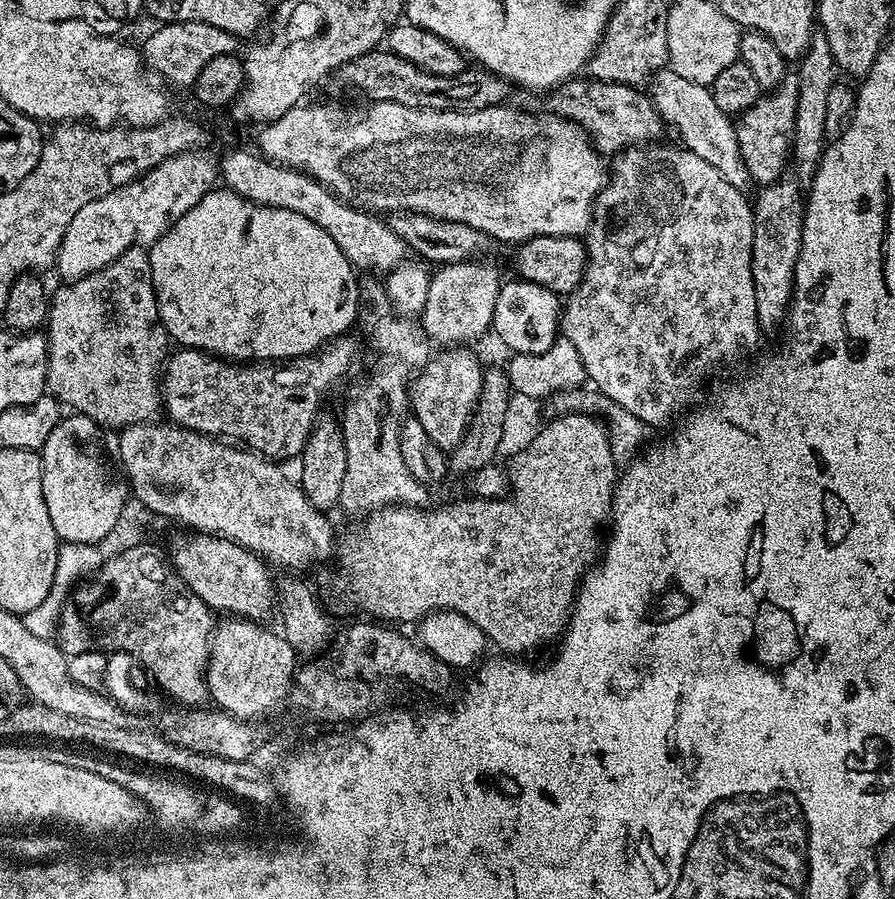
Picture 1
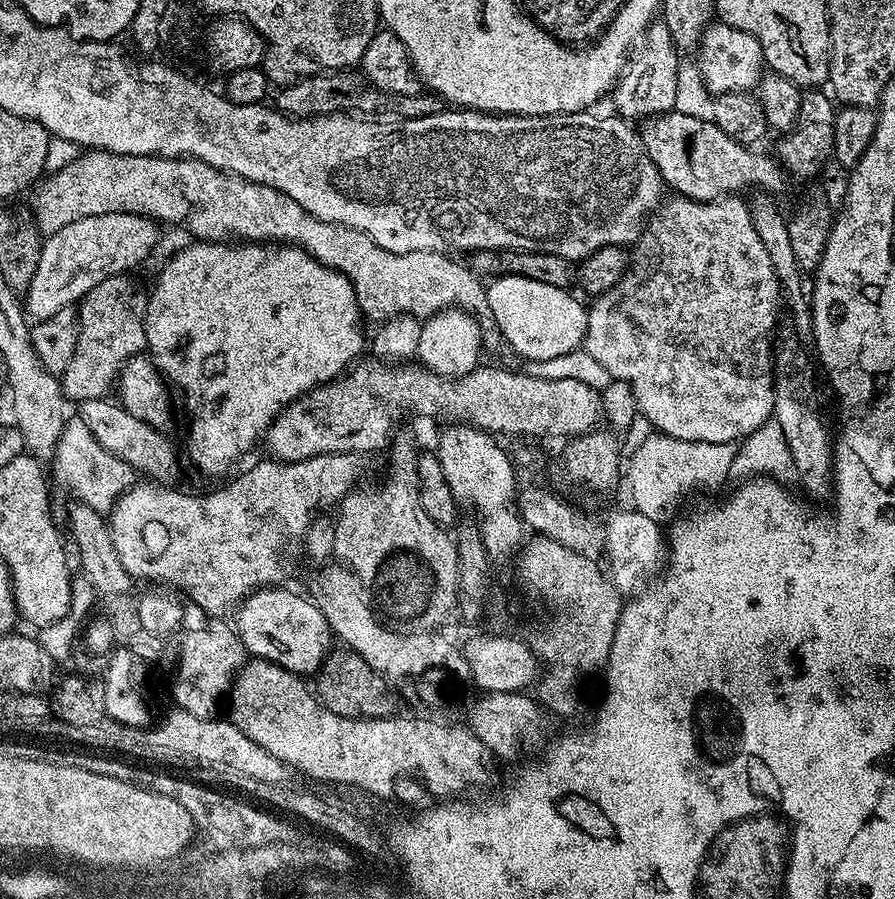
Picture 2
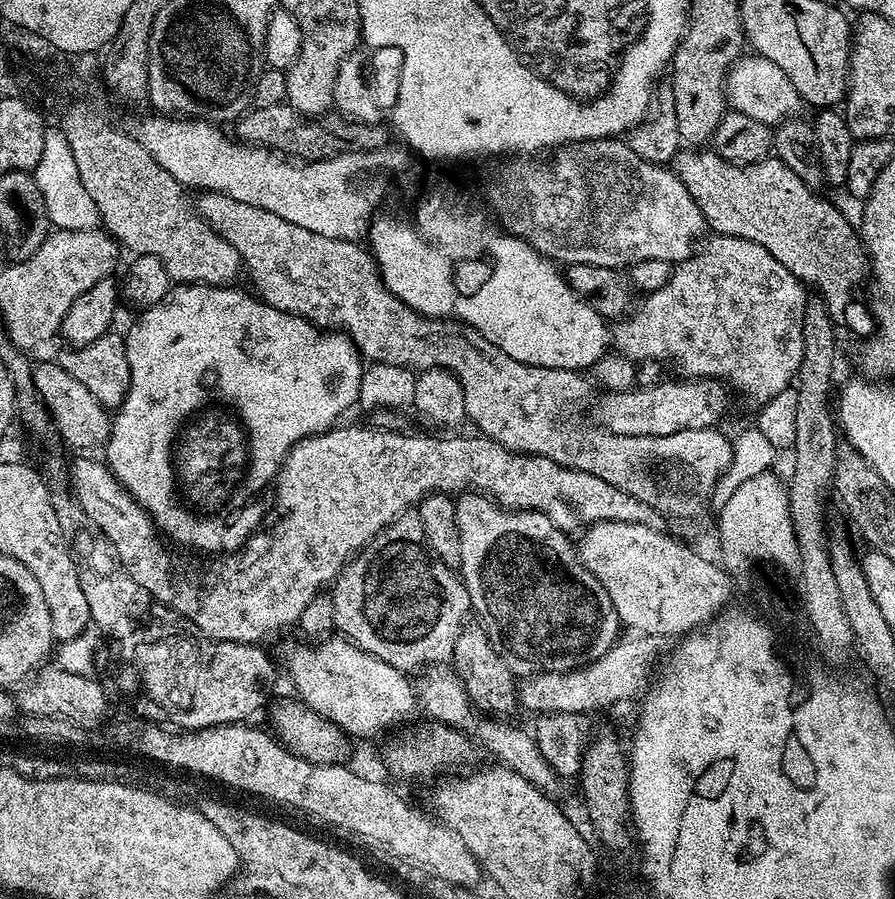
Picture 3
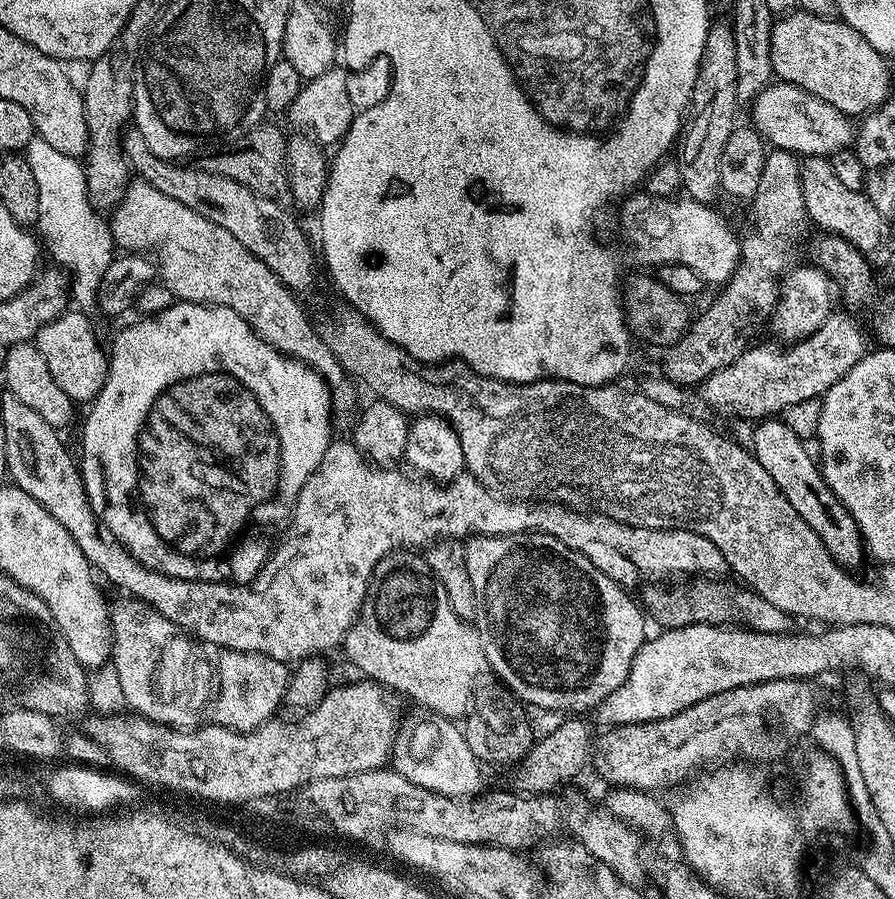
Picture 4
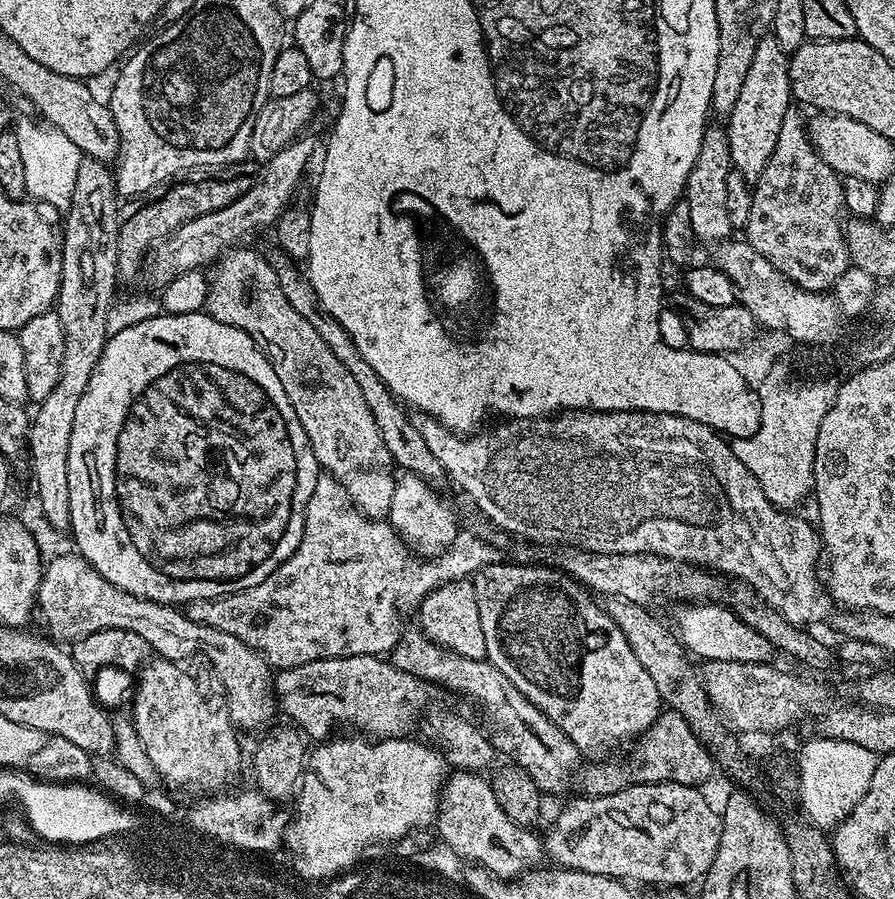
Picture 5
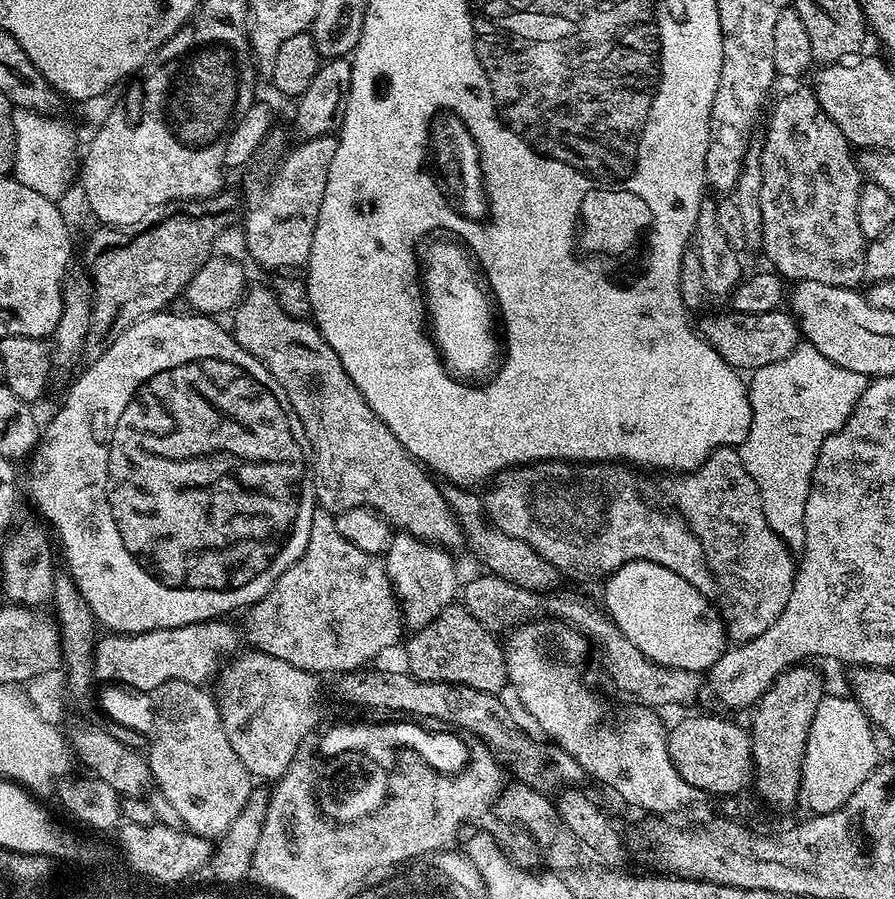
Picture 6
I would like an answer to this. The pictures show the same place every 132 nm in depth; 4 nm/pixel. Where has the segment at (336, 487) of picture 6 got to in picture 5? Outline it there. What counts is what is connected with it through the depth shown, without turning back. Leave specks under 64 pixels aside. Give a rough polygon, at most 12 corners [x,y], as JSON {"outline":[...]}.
{"outline":[[267,255],[211,265],[208,315],[274,366],[316,463],[390,457],[354,374],[282,294]]}

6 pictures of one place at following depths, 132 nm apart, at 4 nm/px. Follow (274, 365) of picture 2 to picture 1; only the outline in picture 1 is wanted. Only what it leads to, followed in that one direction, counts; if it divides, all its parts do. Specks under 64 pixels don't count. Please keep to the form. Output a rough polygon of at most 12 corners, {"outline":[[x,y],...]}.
{"outline":[[213,187],[152,245],[180,348],[287,362],[362,284],[294,210]]}

